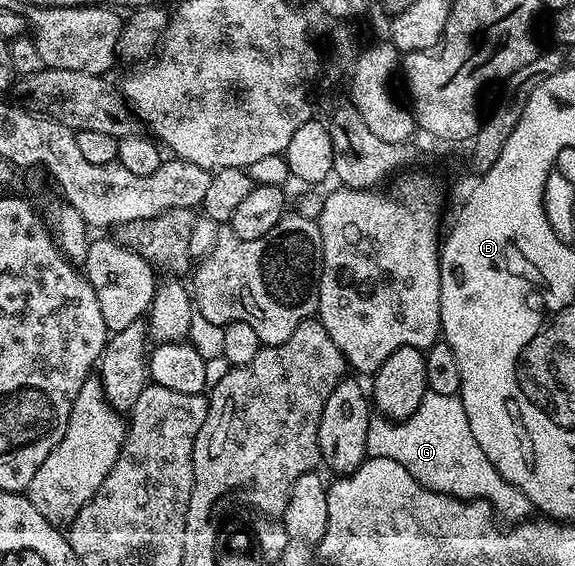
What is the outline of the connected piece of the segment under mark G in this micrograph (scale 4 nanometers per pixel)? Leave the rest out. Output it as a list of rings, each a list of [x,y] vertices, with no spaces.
[[[427,391],[418,410],[405,420],[394,421],[386,416],[373,415],[368,422],[366,452],[369,457],[390,458],[406,466],[410,475],[425,488],[461,500],[487,502],[501,517],[509,516],[512,522],[519,521],[519,516],[529,511],[530,505],[523,492],[505,482],[490,458],[482,454],[482,446],[478,446],[470,431],[470,422],[466,422],[466,410],[459,395]]]

